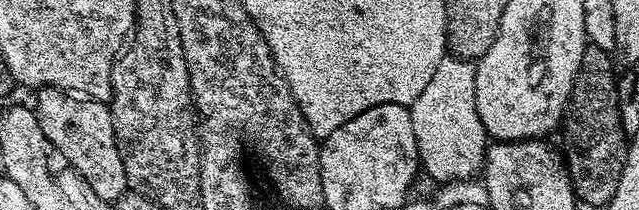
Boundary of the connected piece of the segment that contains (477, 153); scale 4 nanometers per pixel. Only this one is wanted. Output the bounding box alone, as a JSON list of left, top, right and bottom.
[409,56,489,182]

